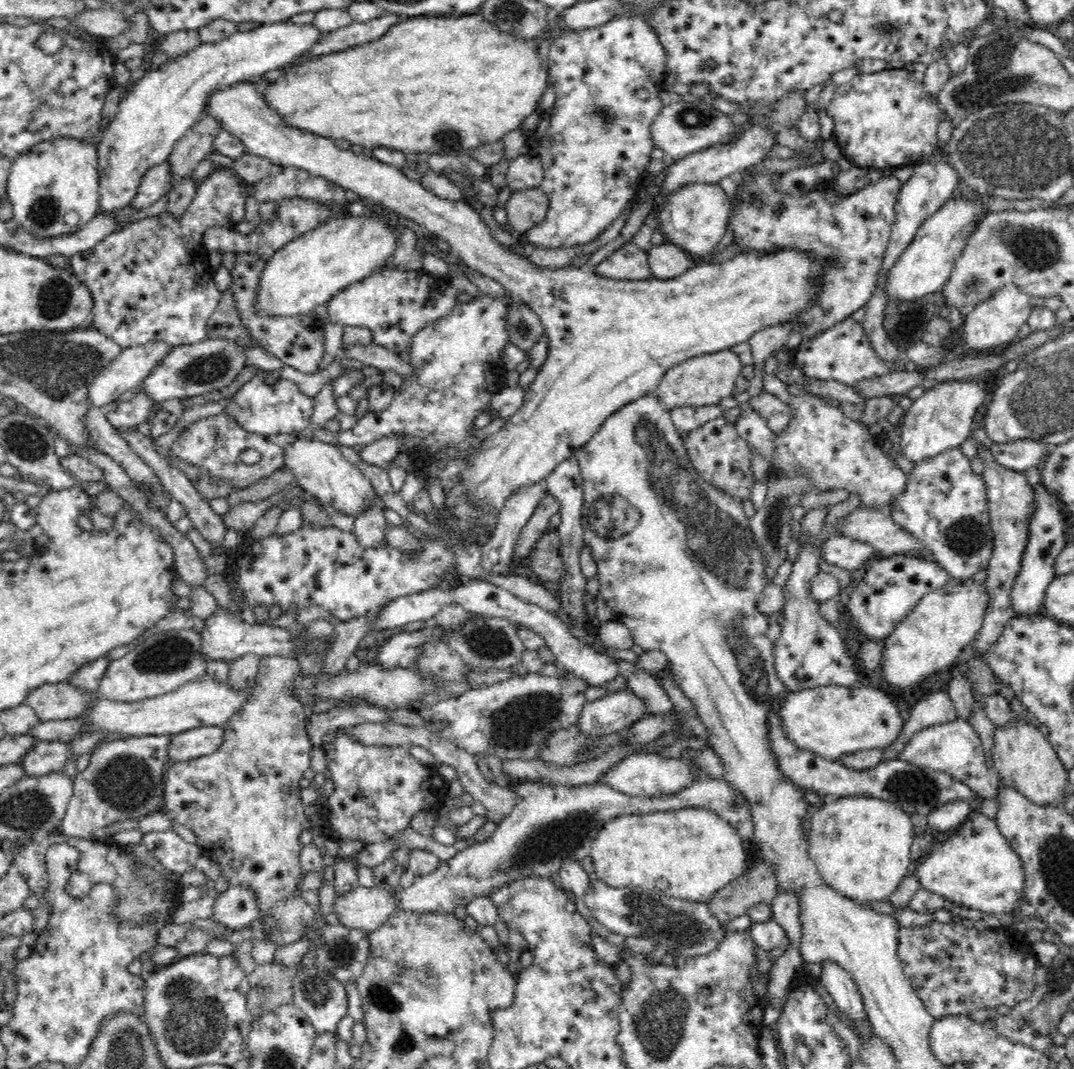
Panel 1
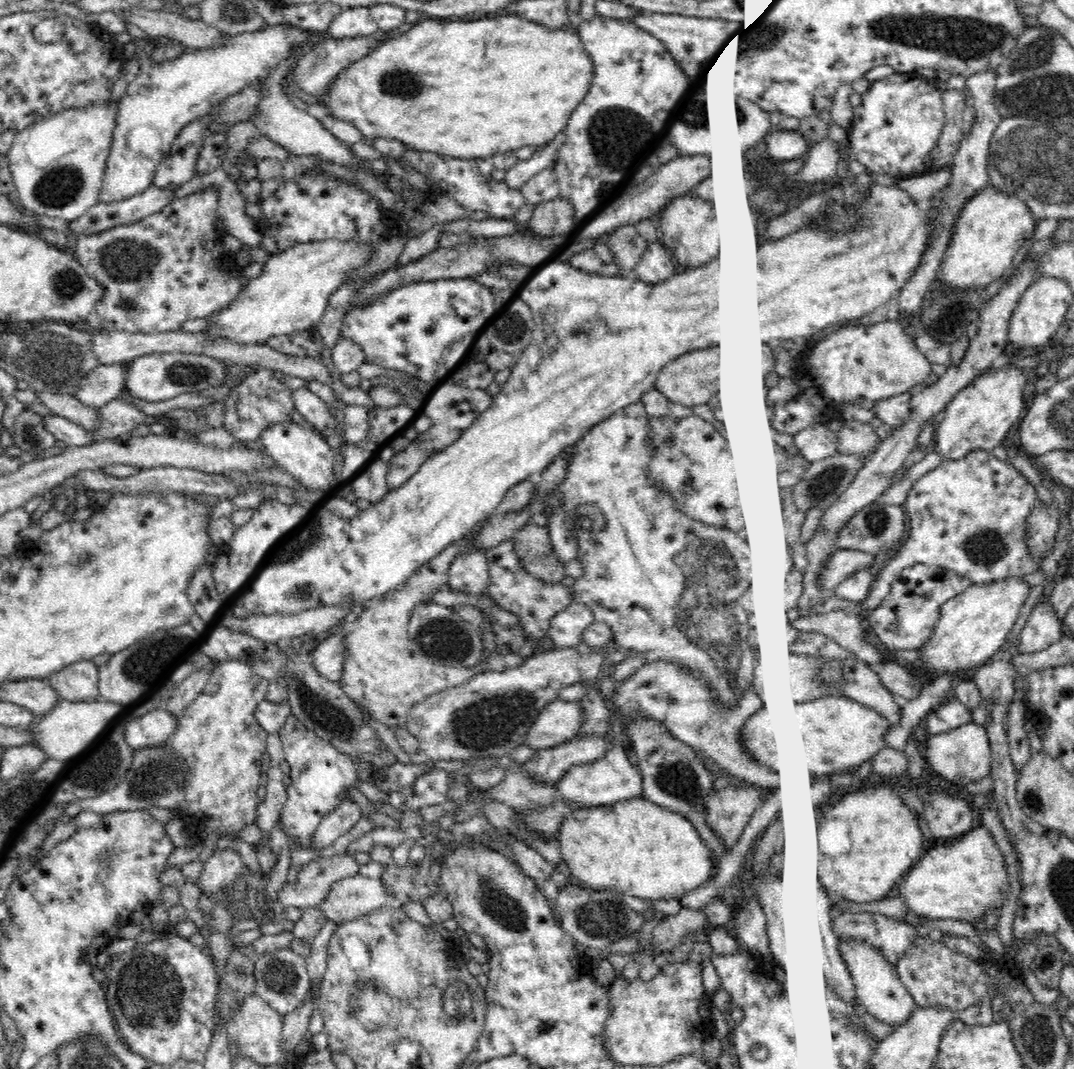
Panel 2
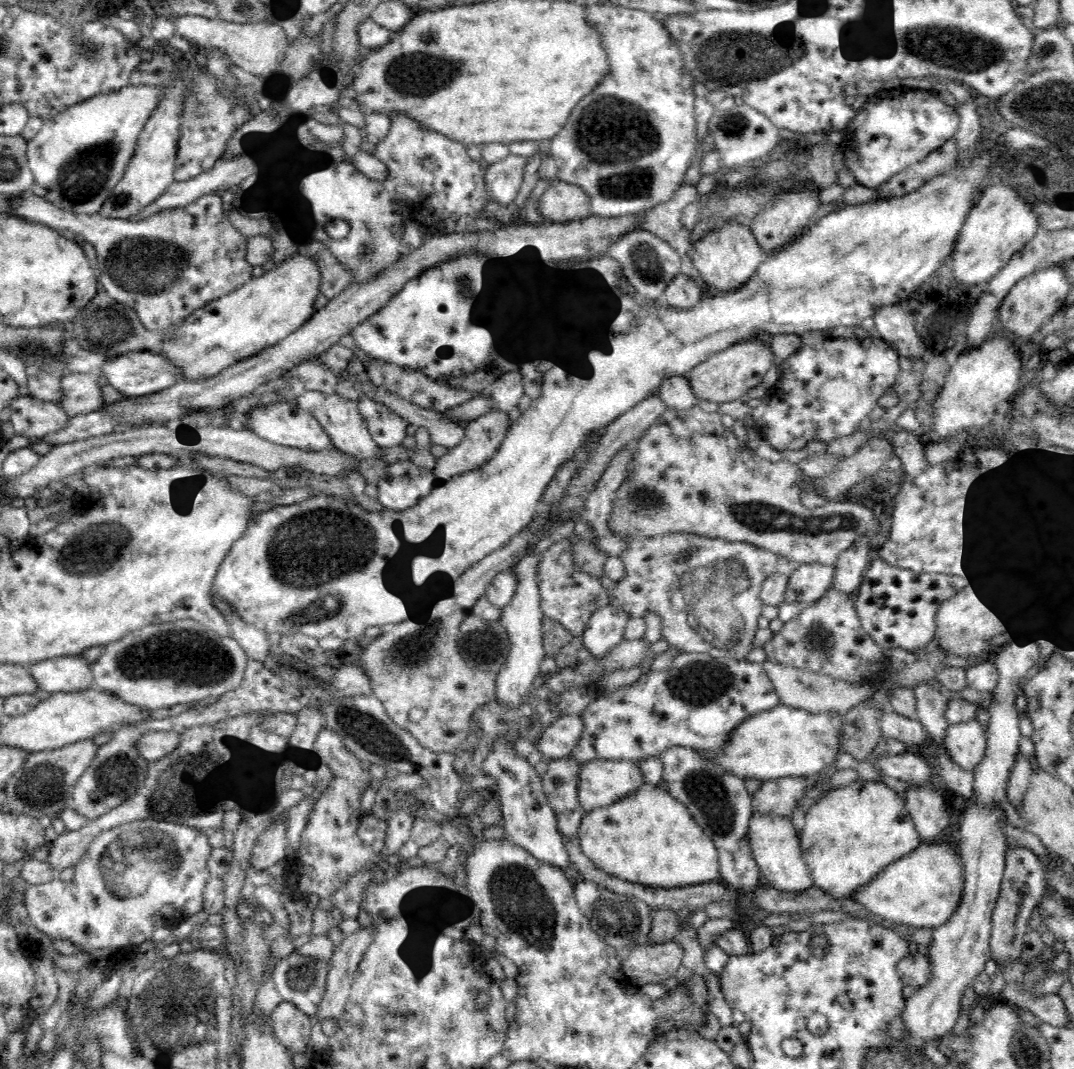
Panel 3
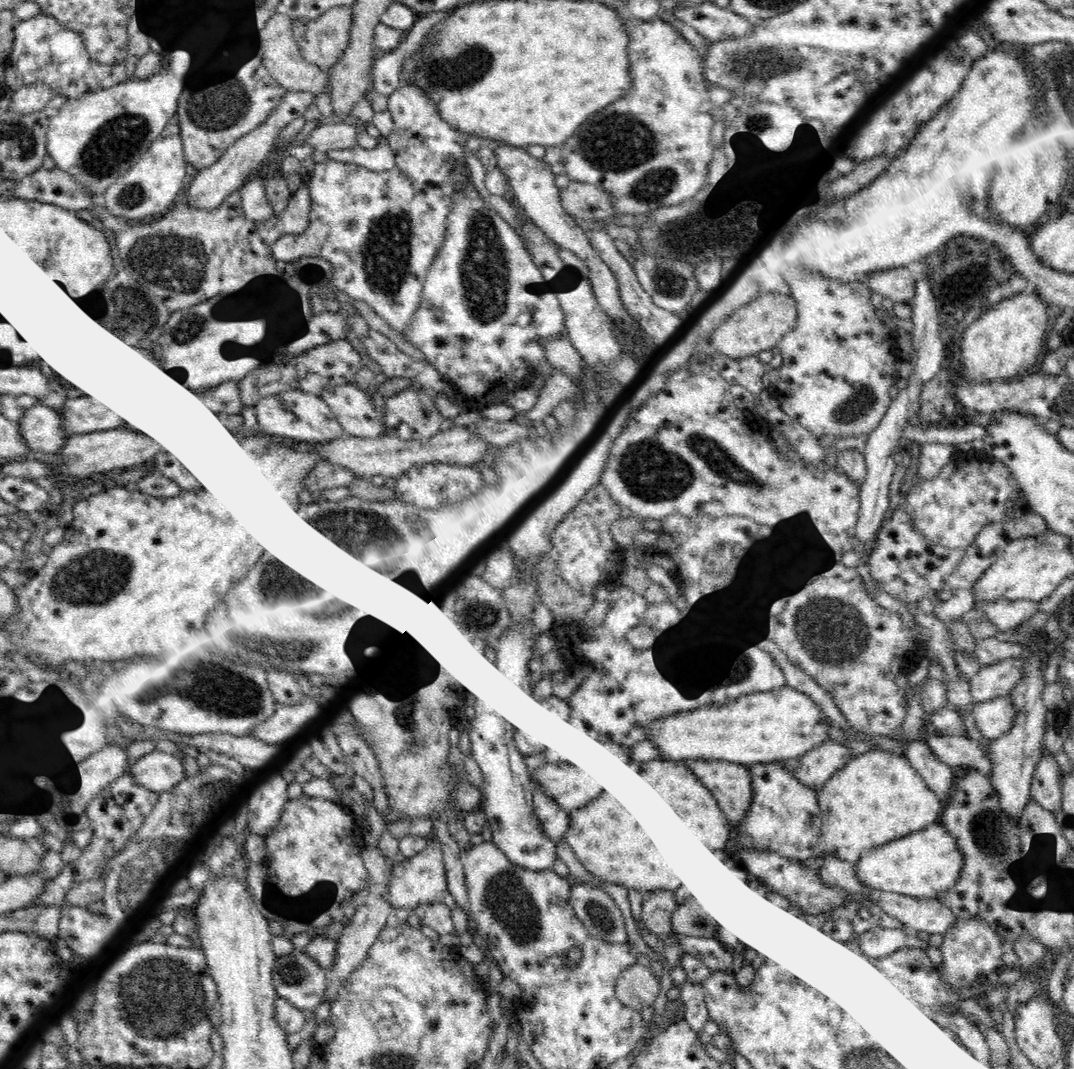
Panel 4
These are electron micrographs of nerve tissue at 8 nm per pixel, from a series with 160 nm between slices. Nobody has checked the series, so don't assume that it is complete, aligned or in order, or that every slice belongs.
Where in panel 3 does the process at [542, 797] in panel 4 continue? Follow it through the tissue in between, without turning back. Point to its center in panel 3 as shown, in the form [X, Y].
[561, 782]

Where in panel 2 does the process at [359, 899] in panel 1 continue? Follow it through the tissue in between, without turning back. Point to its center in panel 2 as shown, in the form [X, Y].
[358, 896]

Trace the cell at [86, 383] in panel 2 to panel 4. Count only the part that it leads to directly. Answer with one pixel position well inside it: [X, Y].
[41, 427]

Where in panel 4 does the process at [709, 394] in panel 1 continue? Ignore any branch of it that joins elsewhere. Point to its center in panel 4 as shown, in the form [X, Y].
[760, 326]

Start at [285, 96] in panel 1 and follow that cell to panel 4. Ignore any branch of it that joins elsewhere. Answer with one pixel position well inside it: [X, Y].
[522, 73]

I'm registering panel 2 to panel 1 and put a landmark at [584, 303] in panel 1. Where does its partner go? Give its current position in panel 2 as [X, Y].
[570, 298]

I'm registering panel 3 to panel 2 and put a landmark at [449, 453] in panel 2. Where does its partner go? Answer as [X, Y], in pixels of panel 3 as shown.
[480, 459]

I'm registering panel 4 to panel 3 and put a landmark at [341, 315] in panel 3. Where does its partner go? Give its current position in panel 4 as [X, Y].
[356, 307]

